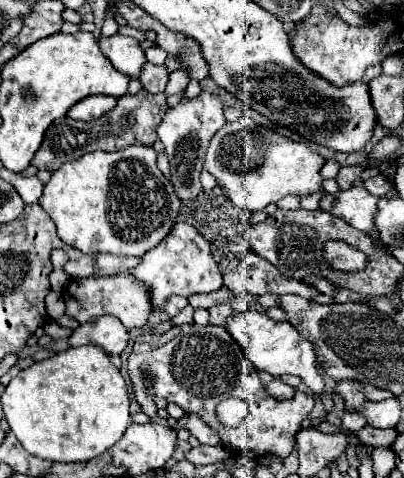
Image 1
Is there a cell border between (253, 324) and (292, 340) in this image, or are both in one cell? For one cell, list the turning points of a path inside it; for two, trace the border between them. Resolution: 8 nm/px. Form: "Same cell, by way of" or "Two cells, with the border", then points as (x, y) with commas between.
Same cell, by way of (269, 345)

